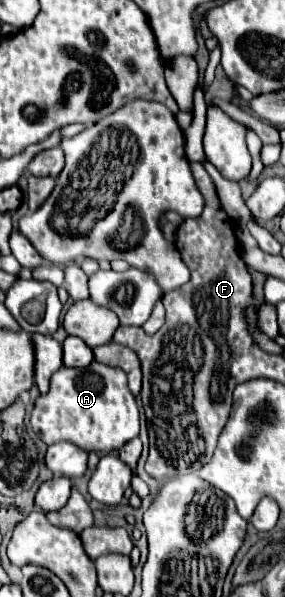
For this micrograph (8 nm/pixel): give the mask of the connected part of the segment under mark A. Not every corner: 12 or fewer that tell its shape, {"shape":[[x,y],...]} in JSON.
{"shape":[[62,367],[30,425],[114,451],[138,437],[122,369]]}

